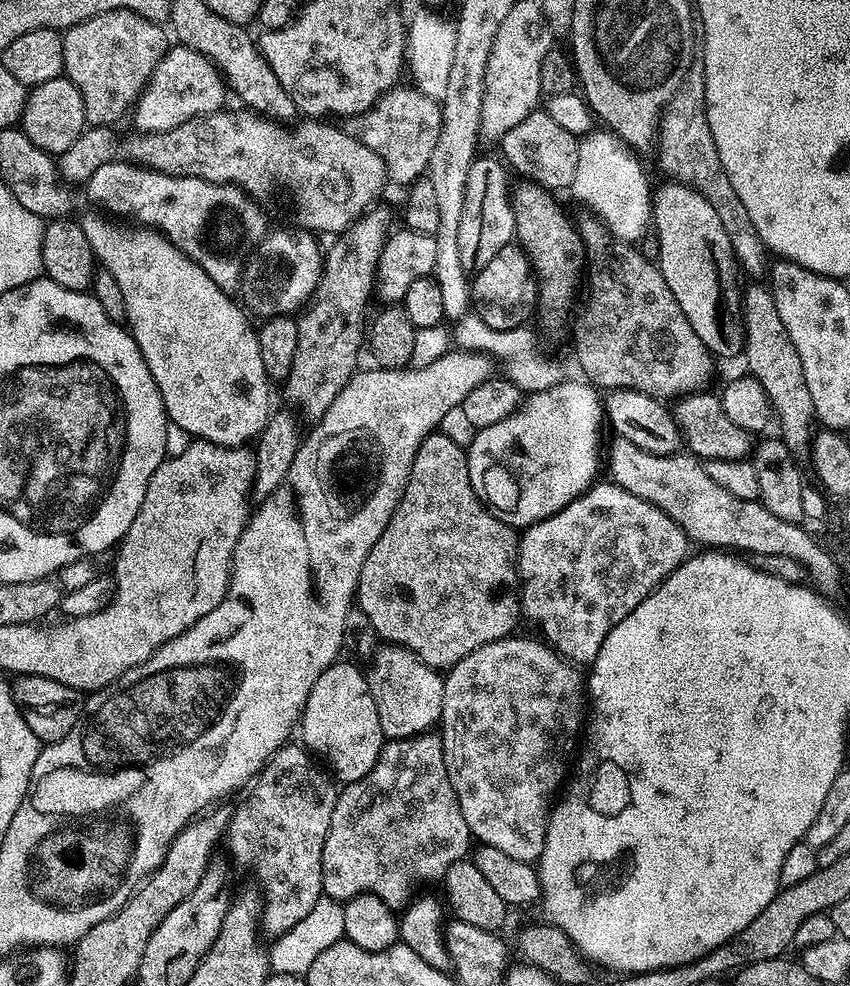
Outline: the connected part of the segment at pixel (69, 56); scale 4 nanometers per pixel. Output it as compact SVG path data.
M114 10L106 14L98 14L86 22L78 22L78 26L67 29L64 37L64 76L82 94L84 119L92 126L112 126L115 120L120 120L124 115L131 113L137 101L144 93L148 80L154 74L158 62L168 53L170 41L169 33L163 32L161 25L154 20L147 20L130 10Z

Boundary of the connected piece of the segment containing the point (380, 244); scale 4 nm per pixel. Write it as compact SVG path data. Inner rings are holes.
M373 206L369 208L364 215L359 216L354 223L350 225L345 232L339 233L335 237L336 240L332 244L332 249L325 251L323 253L324 257L324 268L320 272L320 285L316 288L316 294L312 297L310 303L303 309L302 315L298 320L298 347L294 350L294 366L290 366L290 374L282 382L282 388L284 392L288 395L288 400L295 406L301 413L305 412L306 415L312 419L312 422L318 422L326 414L326 410L330 410L330 402L334 402L334 398L342 390L342 386L346 386L346 382L350 382L350 378L356 375L358 371L358 365L356 363L360 360L360 352L362 356L362 349L366 344L366 316L364 320L364 307L368 304L368 295L371 297L374 292L374 285L376 282L376 267L380 261L380 251L384 249L384 244L388 241L390 235L390 229L393 227L392 216L384 208L379 208L379 206Z

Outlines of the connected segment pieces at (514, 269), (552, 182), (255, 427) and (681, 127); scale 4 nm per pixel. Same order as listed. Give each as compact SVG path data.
M515 243L498 250L498 254L494 254L494 258L490 258L490 262L486 262L486 266L471 277L470 308L479 320L490 326L490 330L519 328L531 312L533 315L536 308L536 280L524 252Z
M537 110L522 118L514 130L500 137L498 147L504 151L503 159L507 167L513 173L521 172L525 181L541 184L549 190L568 190L572 186L574 166L578 164L577 143L577 137L572 136L570 130L558 126L558 122L554 122L546 110Z
M103 215L100 216L83 217L82 223L84 225L84 233L86 234L86 242L90 242L92 253L96 255L99 267L103 271L114 274L114 279L118 281L118 287L122 289L122 298L126 298L127 327L130 329L133 338L135 338L136 345L140 348L140 353L146 362L146 366L150 366L150 374L154 374L154 382L160 391L160 397L164 403L164 409L169 421L182 426L182 430L186 430L189 437L197 440L209 440L227 448L239 448L255 441L256 437L260 435L260 431L266 426L270 415L270 407L268 408L268 387L270 387L270 381L266 374L266 368L262 366L260 337L254 324L252 328L251 322L253 323L253 321L250 319L249 313L235 299L232 301L228 297L231 295L225 289L218 287L214 282L214 278L210 278L210 274L206 274L206 270L202 270L202 266L195 264L185 252L178 250L178 246L170 243L168 237L163 232L158 232L155 228L147 226L119 228L118 225L111 224L111 222L116 222L105 218Z
M685 82L680 89L673 94L668 103L665 104L662 115L658 121L658 142L660 138L660 168L665 172L667 179L672 182L679 182L687 185L706 198L710 206L714 206L714 211L718 213L719 220L722 221L722 230L726 230L726 238L730 238L730 246L736 255L737 265L742 269L743 275L760 276L769 271L770 256L766 251L762 238L754 230L754 222L750 222L750 214L746 214L746 206L742 206L742 200L738 194L734 194L734 186L724 177L724 167L718 158L718 152L714 146L714 140L710 134L710 128L703 114L704 107L704 84L697 82Z

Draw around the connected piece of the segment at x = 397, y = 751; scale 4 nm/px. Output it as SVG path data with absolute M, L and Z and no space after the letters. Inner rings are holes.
M432 730L421 732L419 736L388 740L370 774L339 789L334 814L330 818L330 830L322 846L323 895L343 902L369 892L382 898L386 906L403 910L412 903L423 884L443 881L446 870L469 855L468 840L470 833L466 818L462 818L454 786L450 786L446 774L443 740Z

